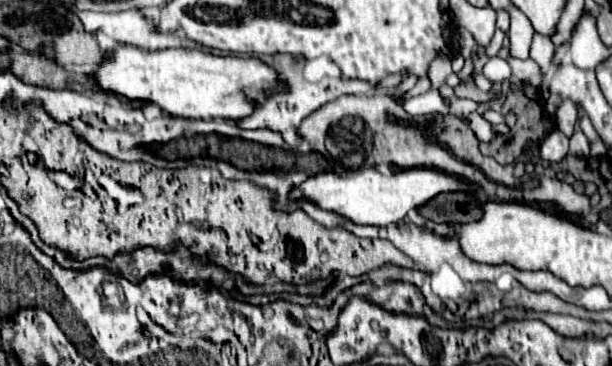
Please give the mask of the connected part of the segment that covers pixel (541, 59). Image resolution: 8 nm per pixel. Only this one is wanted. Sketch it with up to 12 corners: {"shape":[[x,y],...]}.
{"shape":[[535,32],[529,56],[547,74],[555,44]]}

